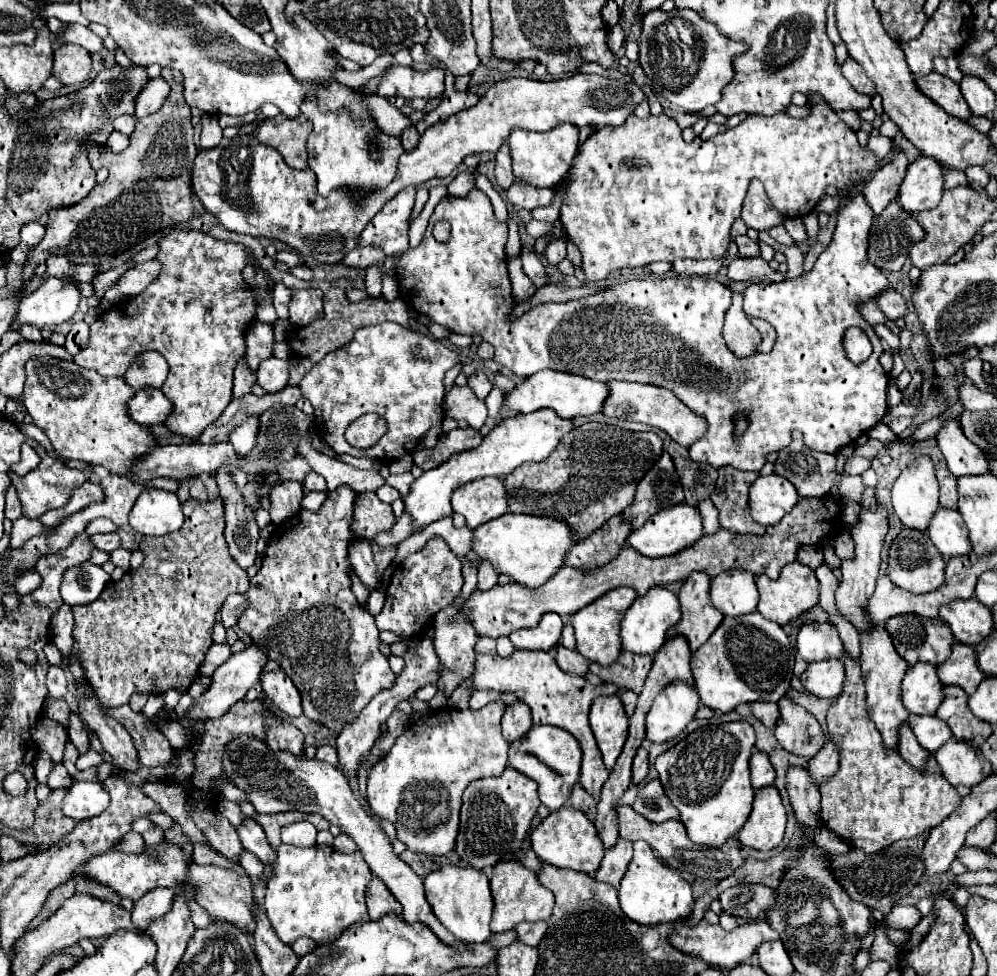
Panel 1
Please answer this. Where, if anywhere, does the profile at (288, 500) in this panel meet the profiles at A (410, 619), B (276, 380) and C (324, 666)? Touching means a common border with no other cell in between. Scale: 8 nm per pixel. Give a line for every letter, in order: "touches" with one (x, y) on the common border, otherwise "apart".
A: apart
B: apart
C: touches (287, 519)

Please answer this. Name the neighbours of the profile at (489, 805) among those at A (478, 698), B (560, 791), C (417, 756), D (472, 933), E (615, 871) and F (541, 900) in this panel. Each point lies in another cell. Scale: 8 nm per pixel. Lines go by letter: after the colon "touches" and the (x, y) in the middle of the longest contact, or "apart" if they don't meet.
A: apart
B: touches (529, 777)
C: touches (461, 800)
D: touches (471, 866)
E: apart
F: touches (503, 860)

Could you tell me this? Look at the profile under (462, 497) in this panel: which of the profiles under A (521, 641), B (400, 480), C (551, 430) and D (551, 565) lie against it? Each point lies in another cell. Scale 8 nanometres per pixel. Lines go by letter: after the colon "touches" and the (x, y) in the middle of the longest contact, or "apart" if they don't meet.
A: apart
B: apart
C: touches (466, 483)
D: touches (489, 520)

